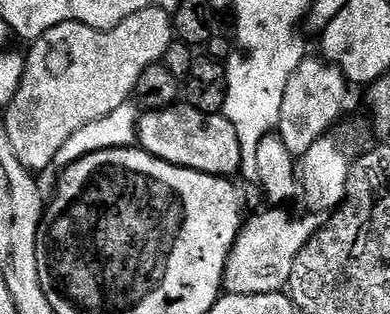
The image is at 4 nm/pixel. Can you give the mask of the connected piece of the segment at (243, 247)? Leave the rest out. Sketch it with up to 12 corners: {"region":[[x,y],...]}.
{"region":[[270,207],[243,224],[222,280],[226,293],[290,284],[296,255],[320,228]]}

